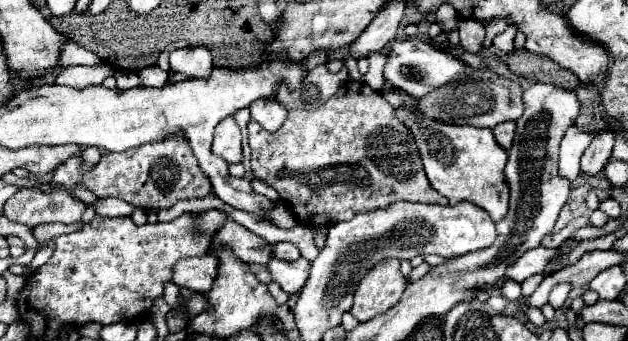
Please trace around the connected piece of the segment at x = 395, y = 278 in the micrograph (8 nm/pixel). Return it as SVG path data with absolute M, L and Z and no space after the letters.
M383 260L373 266L365 278L359 282L355 290L355 300L351 306L351 314L359 322L367 322L377 314L387 312L395 306L405 292L407 280L399 270L399 260Z

